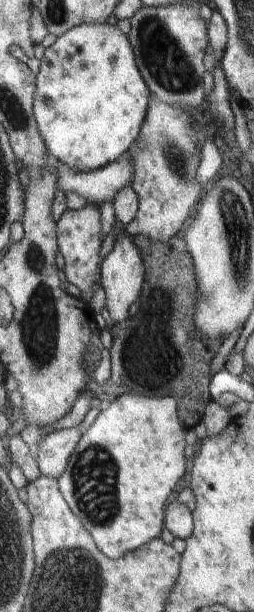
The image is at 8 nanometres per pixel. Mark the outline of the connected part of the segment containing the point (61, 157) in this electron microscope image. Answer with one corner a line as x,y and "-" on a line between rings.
104,23
70,28
47,47
39,60
38,87
33,100
39,136
53,159
71,171
94,171
118,160
136,139
151,95
137,70
126,36

